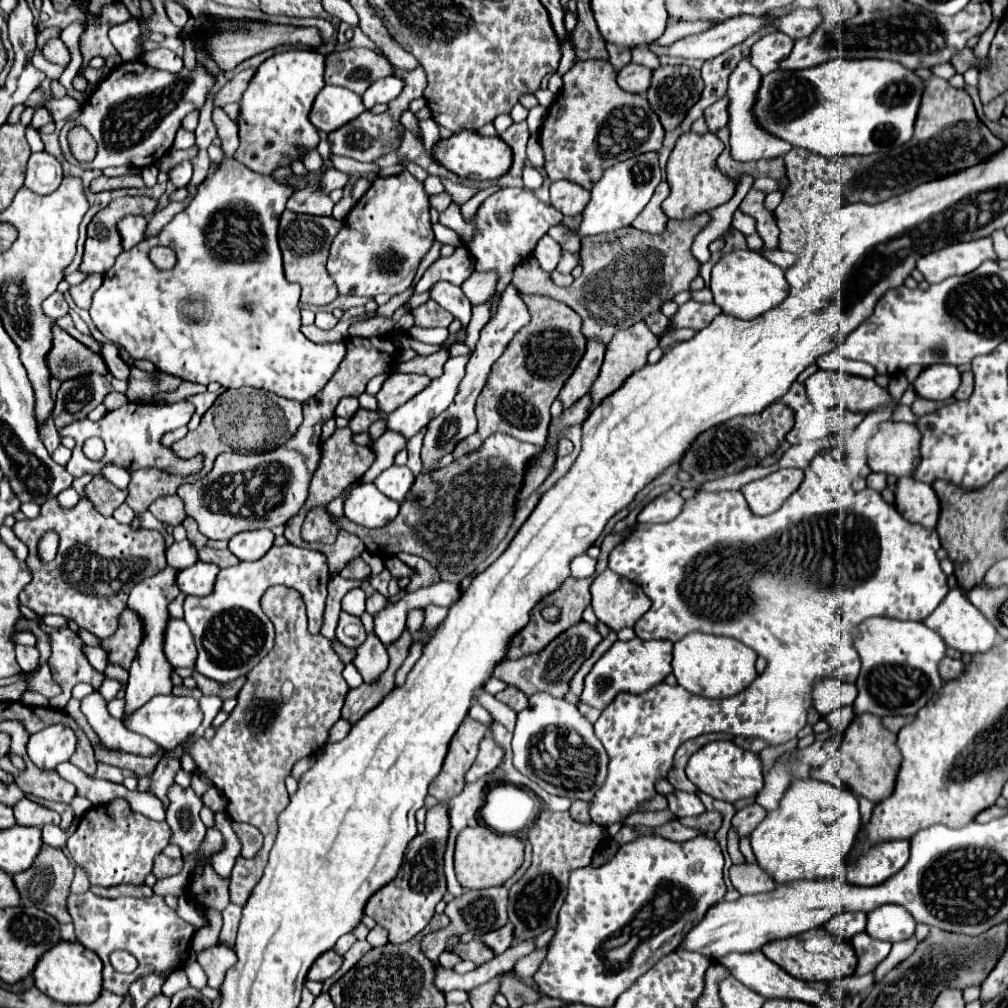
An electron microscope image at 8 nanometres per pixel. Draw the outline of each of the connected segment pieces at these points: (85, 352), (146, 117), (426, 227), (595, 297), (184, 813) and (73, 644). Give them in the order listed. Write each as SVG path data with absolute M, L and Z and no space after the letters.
M53 324L53 346L47 354L47 368L53 378L65 382L85 374L109 374L107 364L103 364L103 356L93 352L63 328Z
M123 62L113 68L111 74L97 86L97 90L83 104L77 120L69 120L59 134L59 142L65 158L71 164L77 164L71 154L67 134L75 126L85 126L91 136L97 140L99 150L93 162L83 164L83 168L109 168L109 166L151 166L171 148L175 134L183 118L191 112L201 112L205 98L215 84L215 76L205 68L203 62L197 62L193 70L183 68L181 72L163 72L143 62Z
M401 172L389 178L377 178L367 194L357 202L357 206L343 220L343 228L335 236L331 244L331 254L327 260L327 272L331 280L337 284L339 294L355 294L365 298L375 298L377 294L401 294L411 288L417 266L421 258L429 252L435 242L435 234L431 230L429 216L429 196L423 190L423 184L413 178L409 172Z
M699 214L693 220L669 220L667 230L657 236L635 230L633 226L619 228L611 234L605 232L587 236L581 240L583 274L571 286L555 286L549 272L541 270L533 256L515 268L513 284L521 292L543 294L567 304L581 316L583 334L607 344L617 330L629 328L631 324L643 320L645 314L659 310L659 306L665 300L671 300L673 294L689 290L689 282L701 268L701 262L691 252L691 244L709 222L711 216Z
M173 784L169 788L169 808L167 822L171 826L171 844L181 848L181 854L193 856L199 852L199 846L205 842L205 826L199 818L203 806L201 798L191 788L181 788Z
M69 628L51 632L51 674L54 681L61 686L61 695L49 700L49 707L64 709L70 700L71 691L79 682L89 682L95 692L99 692L105 674L95 672L91 664L87 664L87 656L83 656L83 640Z

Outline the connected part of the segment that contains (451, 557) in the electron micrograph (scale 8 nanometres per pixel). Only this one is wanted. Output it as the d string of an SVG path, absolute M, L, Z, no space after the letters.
M497 432L489 436L479 450L471 452L471 456L457 458L449 466L431 472L433 482L439 484L437 498L431 508L419 506L421 502L415 498L407 498L401 504L397 518L383 528L363 528L359 524L351 524L345 516L331 524L323 508L313 508L303 522L301 536L307 542L333 544L337 538L337 528L345 528L347 532L359 536L365 548L379 558L411 552L427 558L441 572L441 580L459 584L503 540L509 524L513 522L515 494L521 488L525 464L539 450L539 446L525 444Z

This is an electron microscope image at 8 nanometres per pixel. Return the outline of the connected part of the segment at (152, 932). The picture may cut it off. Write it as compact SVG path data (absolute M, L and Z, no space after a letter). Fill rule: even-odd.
M93 892L85 894L71 894L67 900L69 914L75 924L77 940L93 950L103 960L103 988L123 996L131 982L137 978L157 972L171 972L179 964L179 954L187 952L191 946L191 938L195 934L195 928L179 918L163 900L163 896L151 896L151 898L99 898ZM113 950L125 950L133 954L139 962L135 972L131 974L119 974L109 966L109 954Z

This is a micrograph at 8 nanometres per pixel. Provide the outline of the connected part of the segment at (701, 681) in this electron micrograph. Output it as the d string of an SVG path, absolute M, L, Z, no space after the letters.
M693 632L673 646L673 674L677 676L677 684L705 698L727 698L747 688L757 678L755 660L757 654L739 640L715 634Z

